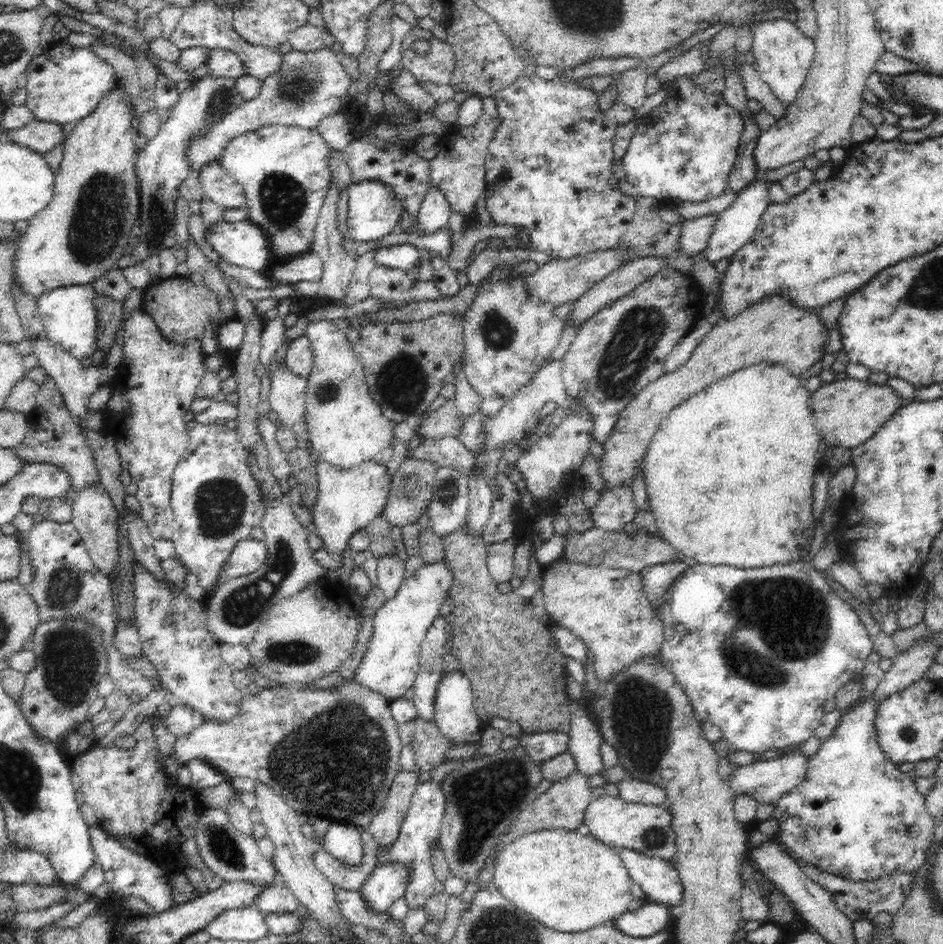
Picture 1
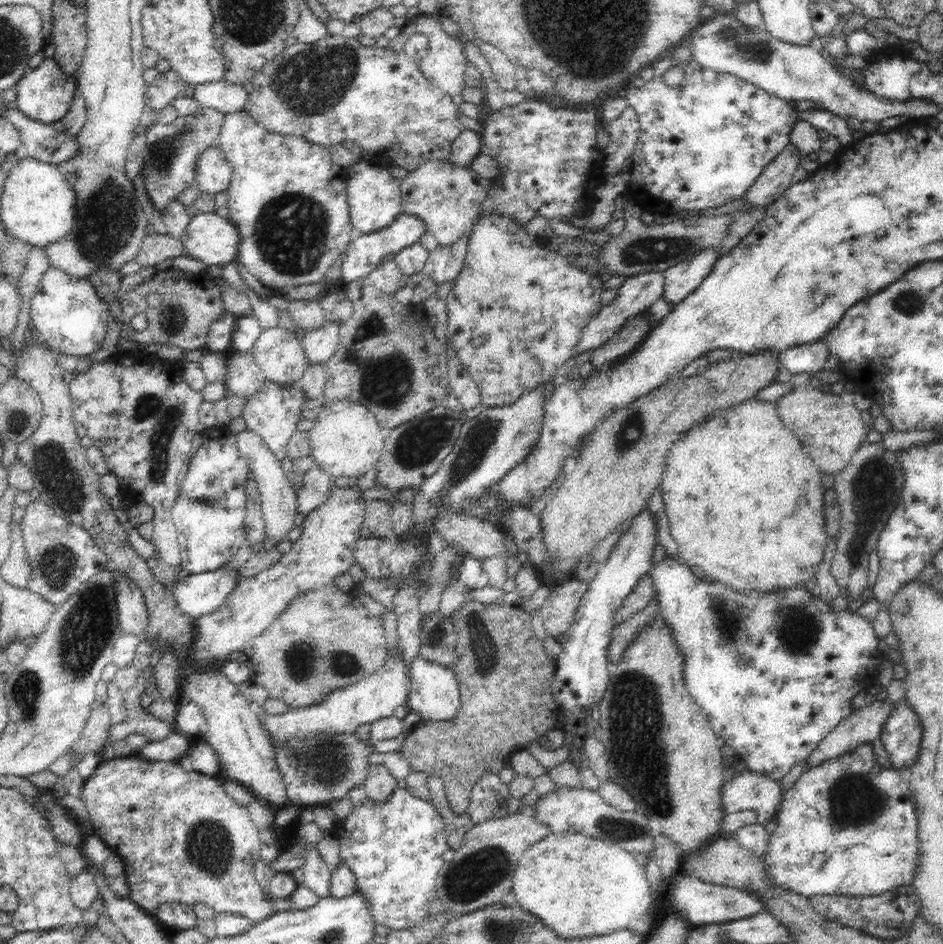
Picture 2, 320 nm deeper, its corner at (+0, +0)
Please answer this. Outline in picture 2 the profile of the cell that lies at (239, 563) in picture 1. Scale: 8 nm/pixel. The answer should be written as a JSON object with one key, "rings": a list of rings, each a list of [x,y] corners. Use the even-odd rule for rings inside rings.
{"rings":[[[220,568],[203,574],[189,574],[184,580],[176,581],[172,592],[179,611],[192,620],[213,614],[240,584],[238,572]]]}

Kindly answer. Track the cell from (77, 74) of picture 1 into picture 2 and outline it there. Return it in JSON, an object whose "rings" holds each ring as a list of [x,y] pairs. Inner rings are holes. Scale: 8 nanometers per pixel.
{"rings":[[[46,58],[38,67],[28,68],[22,79],[17,83],[15,89],[18,92],[16,92],[17,98],[14,105],[27,118],[52,125],[57,121],[62,121],[70,110],[72,100],[77,93],[77,86],[76,79],[66,77],[62,73],[62,68],[57,63],[56,58]]]}

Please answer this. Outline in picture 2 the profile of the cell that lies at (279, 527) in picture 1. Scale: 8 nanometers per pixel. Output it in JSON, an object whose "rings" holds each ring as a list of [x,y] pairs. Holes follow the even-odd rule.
{"rings":[[[244,430],[235,434],[239,453],[247,459],[249,472],[254,475],[256,486],[261,500],[261,509],[264,519],[264,538],[276,540],[276,544],[282,542],[284,536],[292,530],[296,520],[297,490],[293,485],[288,484],[288,479],[281,467],[281,461],[276,458],[272,450],[268,449],[260,435],[251,430]]]}

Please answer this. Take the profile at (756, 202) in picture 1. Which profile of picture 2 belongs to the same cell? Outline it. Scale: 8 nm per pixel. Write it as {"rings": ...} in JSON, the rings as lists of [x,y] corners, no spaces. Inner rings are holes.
{"rings":[[[706,248],[696,252],[692,258],[678,262],[674,266],[663,271],[664,290],[663,298],[667,302],[677,305],[689,294],[698,288],[698,285],[706,278],[714,268],[714,263],[720,258],[716,253],[717,248]]]}

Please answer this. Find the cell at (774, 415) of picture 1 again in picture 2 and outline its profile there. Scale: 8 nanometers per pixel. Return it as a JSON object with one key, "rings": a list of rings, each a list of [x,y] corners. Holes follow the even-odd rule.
{"rings":[[[748,398],[740,404],[734,404],[726,410],[716,410],[718,414],[712,414],[710,418],[694,424],[688,432],[680,436],[680,440],[674,442],[664,474],[660,482],[665,514],[668,520],[671,537],[675,540],[678,551],[689,566],[701,577],[714,583],[730,586],[738,592],[772,592],[772,590],[787,590],[803,586],[802,582],[816,576],[822,563],[826,544],[828,542],[827,530],[824,520],[824,488],[822,488],[822,474],[814,466],[814,462],[804,454],[804,446],[796,440],[796,436],[790,430],[784,430],[780,418],[776,416],[776,404],[769,401],[760,401]]]}

